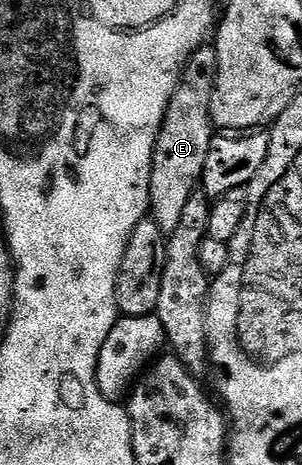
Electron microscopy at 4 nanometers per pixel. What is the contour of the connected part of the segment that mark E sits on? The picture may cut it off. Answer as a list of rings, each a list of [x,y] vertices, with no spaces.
[[[201,47],[188,58],[188,66],[178,78],[179,84],[172,93],[164,112],[164,122],[156,136],[156,150],[152,156],[150,175],[150,217],[166,235],[178,227],[178,219],[186,207],[186,199],[197,192],[198,182],[204,176],[206,151],[214,136],[210,115],[212,92],[218,75],[218,55],[215,48]]]

